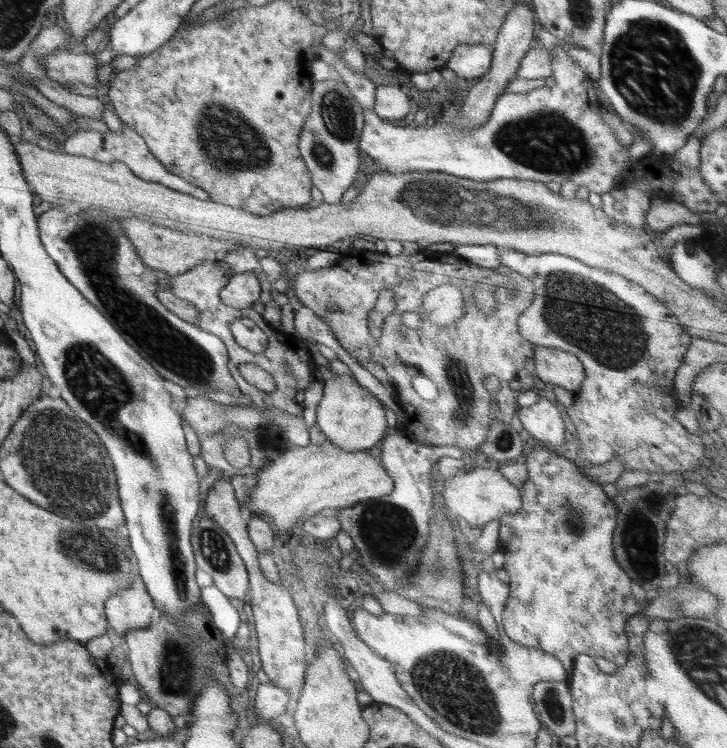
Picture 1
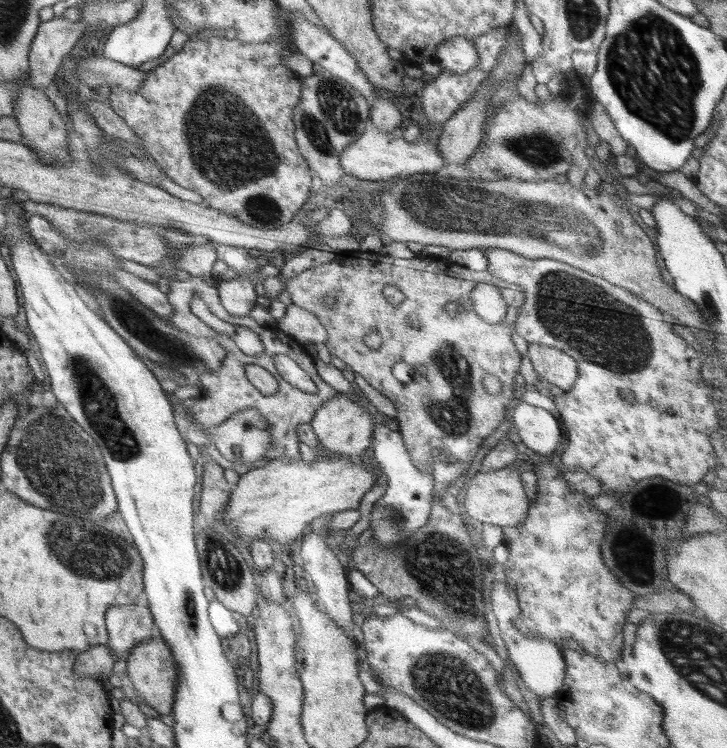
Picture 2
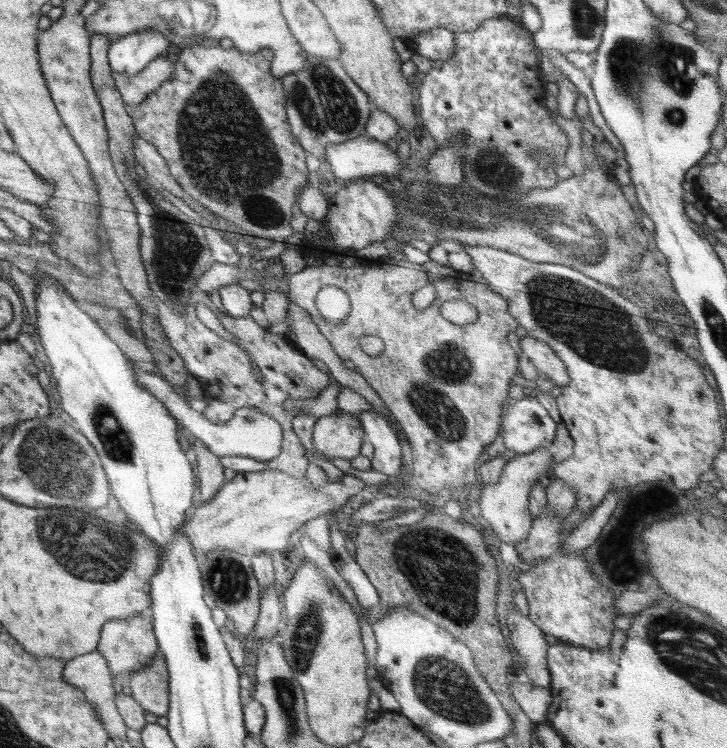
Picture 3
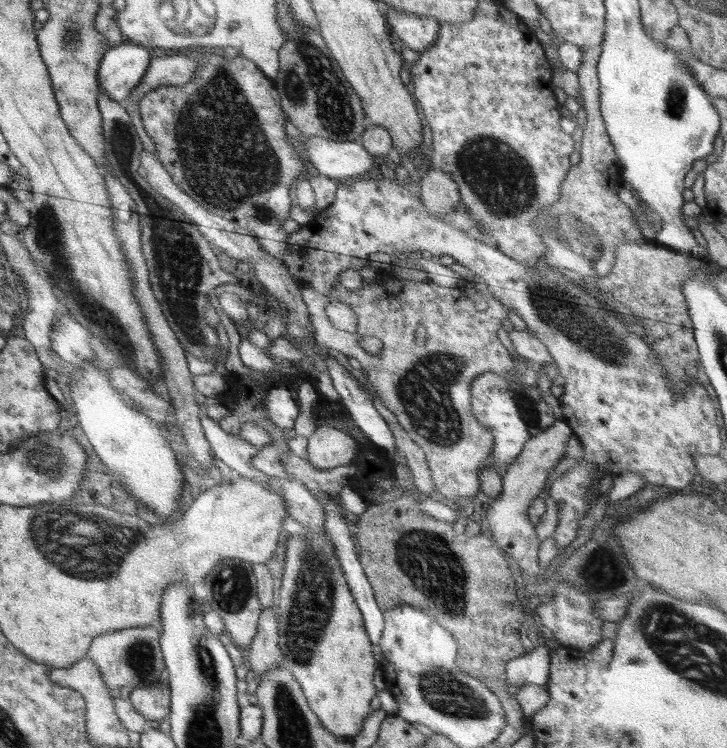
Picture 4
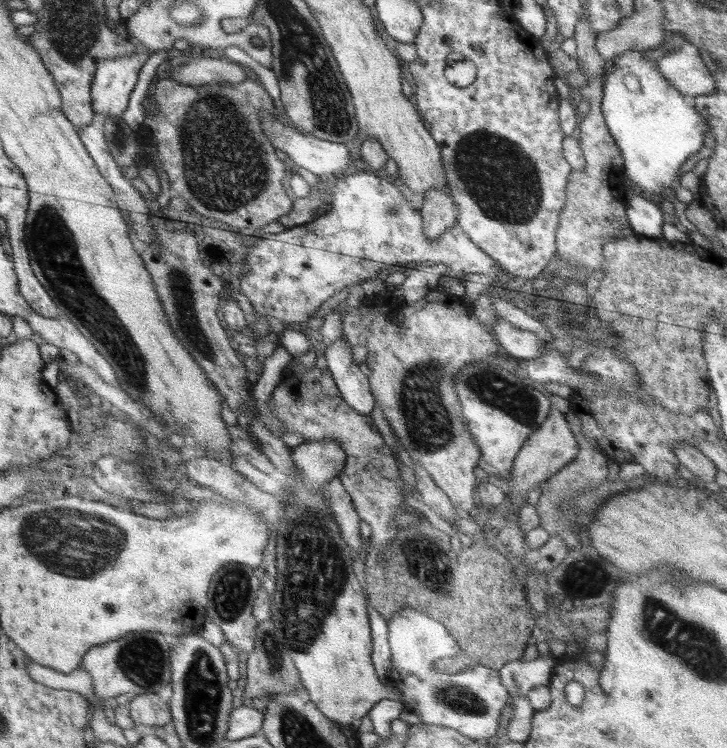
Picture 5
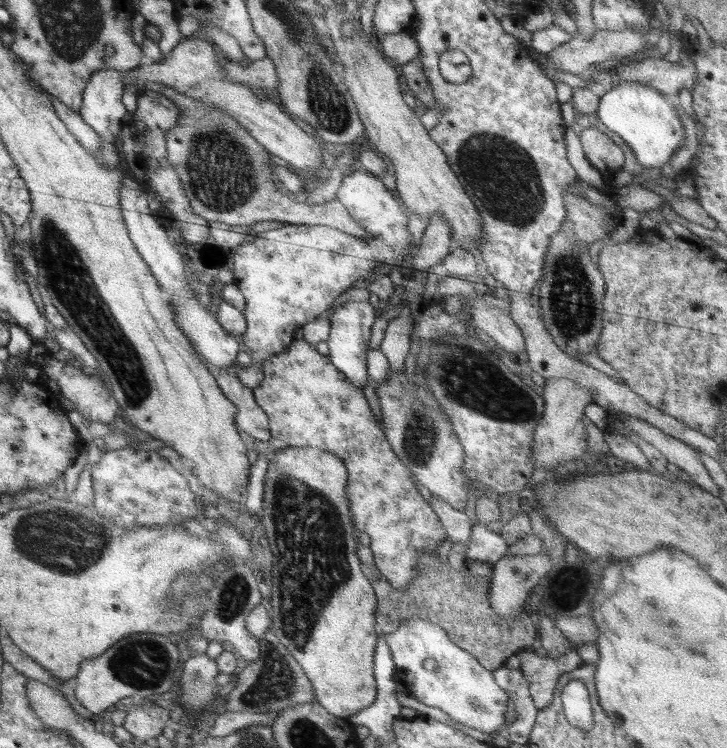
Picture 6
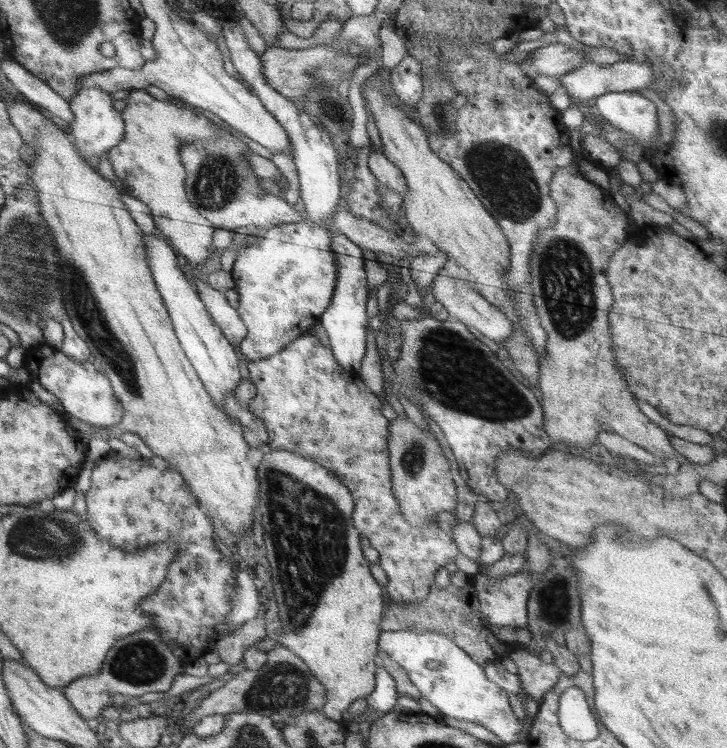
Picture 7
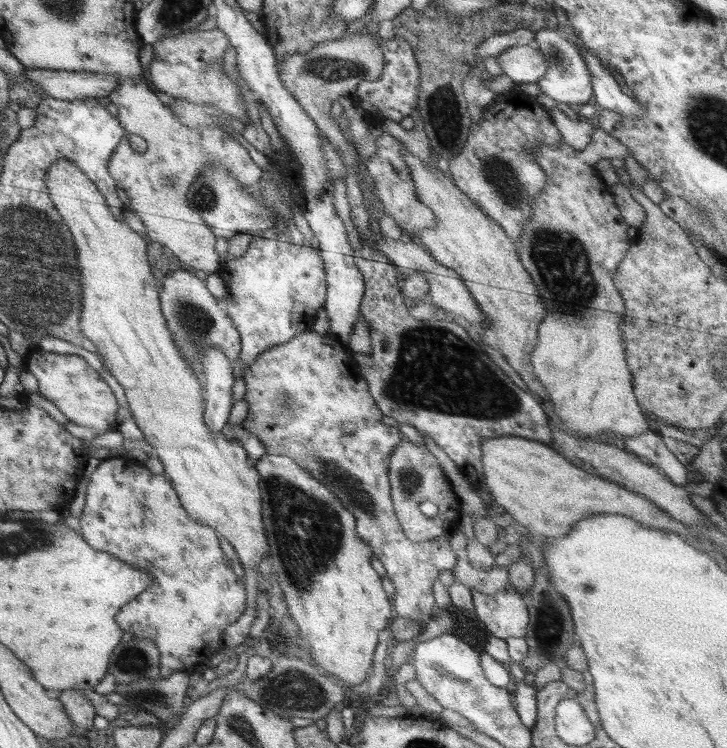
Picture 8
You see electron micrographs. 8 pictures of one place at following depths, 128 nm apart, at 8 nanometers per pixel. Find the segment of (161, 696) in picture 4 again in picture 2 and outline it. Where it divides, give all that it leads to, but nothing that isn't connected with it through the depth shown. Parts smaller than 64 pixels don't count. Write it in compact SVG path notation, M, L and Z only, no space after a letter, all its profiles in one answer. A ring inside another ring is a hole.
M163 638L150 639L139 642L127 660L128 678L132 681L132 686L137 690L139 696L143 697L146 704L153 707L160 715L172 714L174 695L177 689L178 671L173 659L170 647Z

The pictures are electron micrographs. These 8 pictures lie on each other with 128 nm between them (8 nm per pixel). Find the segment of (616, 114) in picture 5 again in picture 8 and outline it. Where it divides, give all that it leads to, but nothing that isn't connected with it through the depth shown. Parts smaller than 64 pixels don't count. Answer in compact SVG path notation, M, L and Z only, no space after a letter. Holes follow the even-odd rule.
M580 38L579 41L581 45L574 45L585 60L588 72L591 74L591 85L596 102L598 102L603 109L613 110L615 113L620 113L631 119L641 119L645 115L645 108L643 108L643 106L641 106L639 102L636 102L632 97L622 92L614 77L608 72L608 69L602 65L601 60L594 52L587 50L586 46L583 47L584 44L581 42Z

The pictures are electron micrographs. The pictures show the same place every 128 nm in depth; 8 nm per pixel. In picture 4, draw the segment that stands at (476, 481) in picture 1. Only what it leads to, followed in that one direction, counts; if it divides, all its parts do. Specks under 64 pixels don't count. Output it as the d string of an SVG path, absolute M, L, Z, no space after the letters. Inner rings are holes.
M559 420L530 438L520 451L520 454L506 468L502 469L502 491L490 503L490 509L482 517L490 526L490 532L498 546L516 561L516 564L527 575L527 584L536 584L541 579L542 571L538 566L538 549L541 540L535 531L535 526L528 518L527 510L535 497L544 495L548 479L554 467L565 456L566 443L573 435L573 430L564 420Z

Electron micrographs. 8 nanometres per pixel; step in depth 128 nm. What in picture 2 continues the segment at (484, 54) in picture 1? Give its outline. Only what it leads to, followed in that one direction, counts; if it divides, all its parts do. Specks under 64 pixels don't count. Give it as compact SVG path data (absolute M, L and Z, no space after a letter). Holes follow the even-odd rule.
M453 36L436 47L438 63L453 73L465 73L477 62L478 55L470 39Z

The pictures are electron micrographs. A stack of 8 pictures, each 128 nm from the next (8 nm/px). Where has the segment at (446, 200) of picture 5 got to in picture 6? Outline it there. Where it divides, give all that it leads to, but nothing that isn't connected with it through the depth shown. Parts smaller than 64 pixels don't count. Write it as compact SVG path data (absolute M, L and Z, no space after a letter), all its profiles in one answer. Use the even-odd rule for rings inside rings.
M433 214L427 225L418 252L410 262L412 269L428 273L430 268L440 268L441 262L451 251L453 243L445 216Z

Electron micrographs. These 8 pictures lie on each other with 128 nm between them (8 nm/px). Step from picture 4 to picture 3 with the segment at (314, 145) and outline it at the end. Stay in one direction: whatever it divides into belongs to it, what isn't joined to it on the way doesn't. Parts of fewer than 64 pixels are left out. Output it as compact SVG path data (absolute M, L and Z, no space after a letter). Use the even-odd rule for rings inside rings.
M367 134L326 146L325 162L337 180L363 180L365 176L406 174L397 152Z

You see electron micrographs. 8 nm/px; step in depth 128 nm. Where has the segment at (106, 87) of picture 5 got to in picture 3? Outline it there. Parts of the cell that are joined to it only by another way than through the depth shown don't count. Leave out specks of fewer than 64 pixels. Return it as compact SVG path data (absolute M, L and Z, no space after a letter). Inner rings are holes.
M151 28L115 37L107 52L109 67L113 72L134 76L152 59L166 54L168 46L167 38Z

